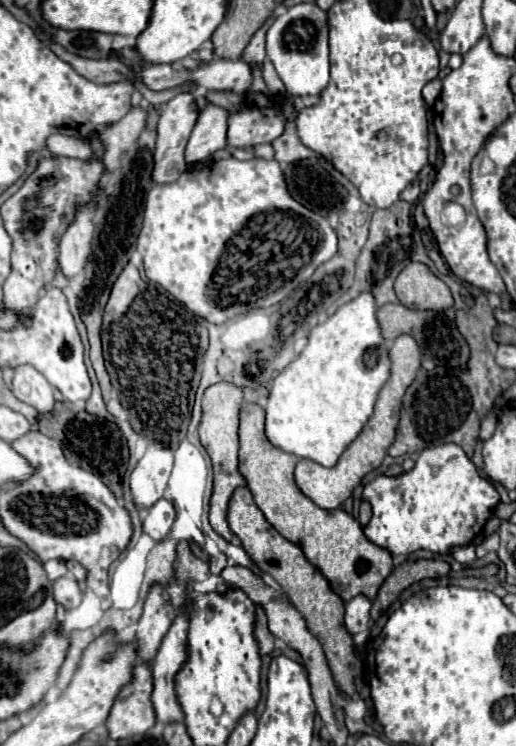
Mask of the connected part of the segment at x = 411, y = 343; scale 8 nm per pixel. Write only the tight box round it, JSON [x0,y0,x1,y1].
[296,334,422,510]

